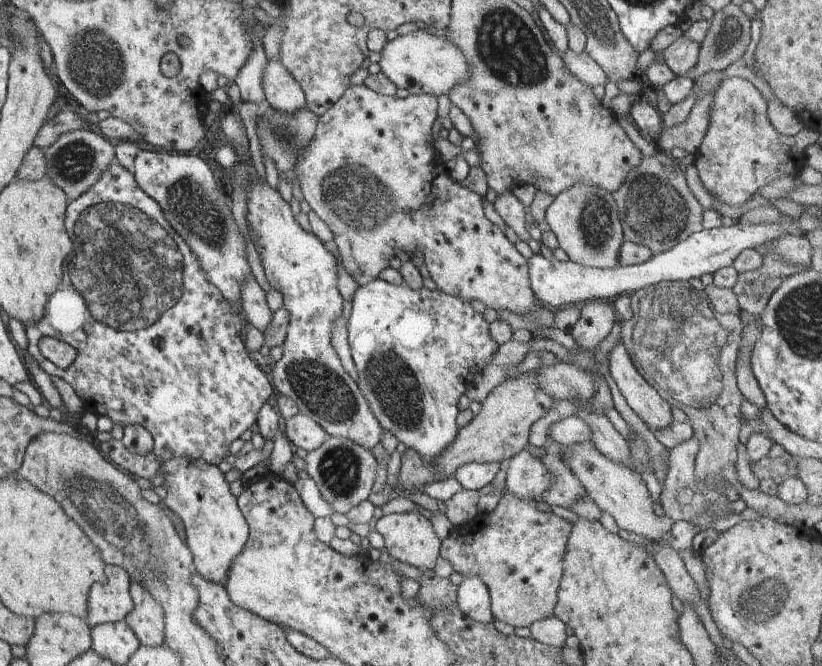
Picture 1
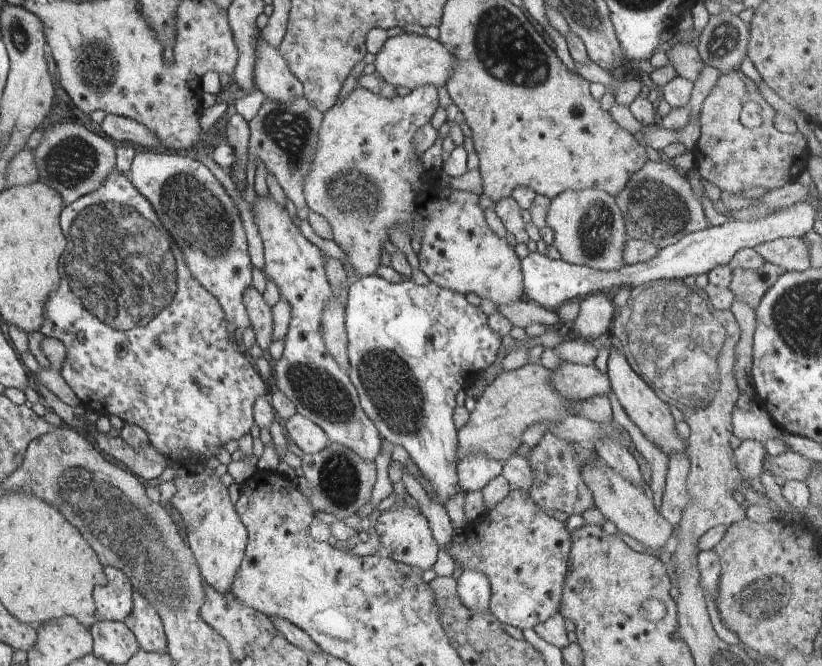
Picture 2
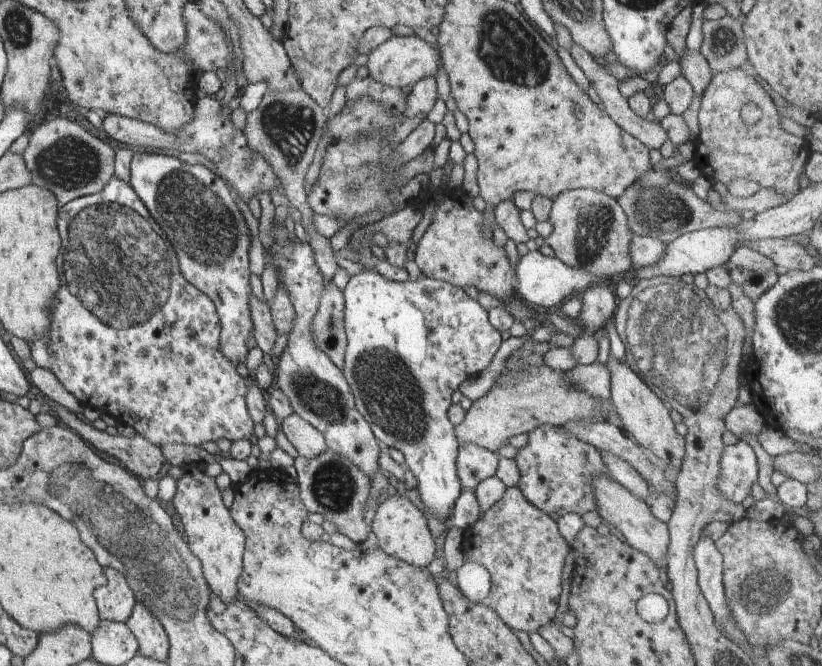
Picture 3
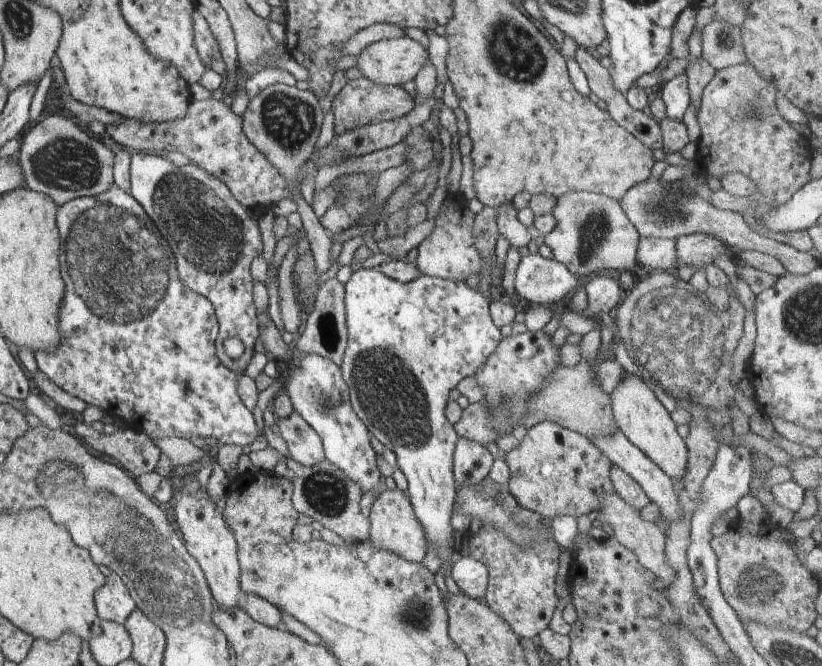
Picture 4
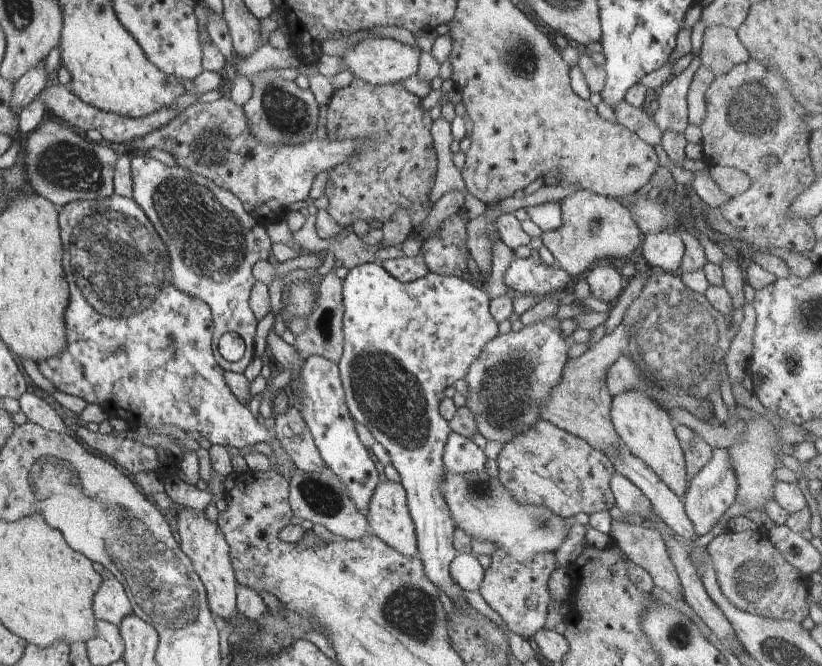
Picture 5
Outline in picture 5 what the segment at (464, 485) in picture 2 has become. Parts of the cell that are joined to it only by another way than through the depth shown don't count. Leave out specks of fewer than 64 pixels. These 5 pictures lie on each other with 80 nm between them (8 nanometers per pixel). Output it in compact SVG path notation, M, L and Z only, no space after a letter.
M453 431L447 435L442 454L442 463L447 473L480 473L484 470L486 460L482 449L477 447L470 438Z

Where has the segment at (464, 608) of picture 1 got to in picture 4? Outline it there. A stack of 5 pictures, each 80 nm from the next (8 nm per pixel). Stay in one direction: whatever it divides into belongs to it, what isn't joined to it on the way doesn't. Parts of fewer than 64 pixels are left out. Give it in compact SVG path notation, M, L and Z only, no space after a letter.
M462 557L454 562L449 574L465 596L470 599L485 596L488 570L483 562L476 561L471 557Z

